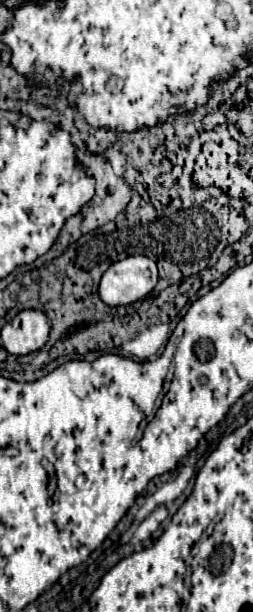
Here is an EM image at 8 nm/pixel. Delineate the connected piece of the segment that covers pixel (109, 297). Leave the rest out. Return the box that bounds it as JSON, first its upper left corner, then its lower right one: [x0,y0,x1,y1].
[98,255,158,305]

